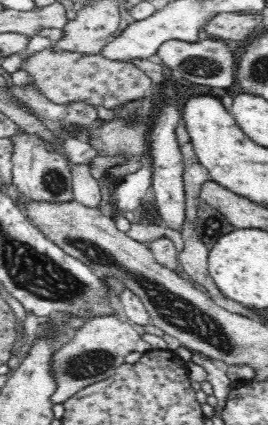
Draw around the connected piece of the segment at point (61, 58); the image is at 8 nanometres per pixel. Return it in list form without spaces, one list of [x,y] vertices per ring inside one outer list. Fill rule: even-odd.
[[[53,46],[22,60],[20,69],[28,72],[38,90],[53,103],[86,103],[113,111],[124,103],[148,97],[154,84],[152,78],[132,62],[112,61],[101,53],[82,55],[71,51],[54,51]]]

